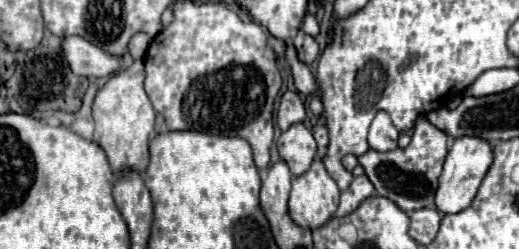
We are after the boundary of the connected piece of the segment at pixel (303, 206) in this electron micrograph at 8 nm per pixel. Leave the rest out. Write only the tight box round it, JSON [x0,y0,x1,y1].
[290,160,340,228]

